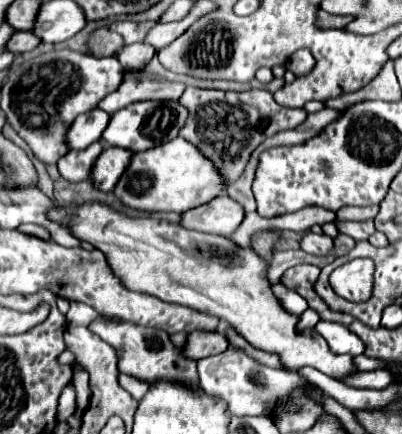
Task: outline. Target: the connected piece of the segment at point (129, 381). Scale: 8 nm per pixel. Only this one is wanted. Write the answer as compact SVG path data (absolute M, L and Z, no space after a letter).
M118 375L118 381L120 381L120 387L126 389L136 401L140 401L144 397L144 393L148 393L148 383L144 381L138 381L136 377L130 377L130 375Z

